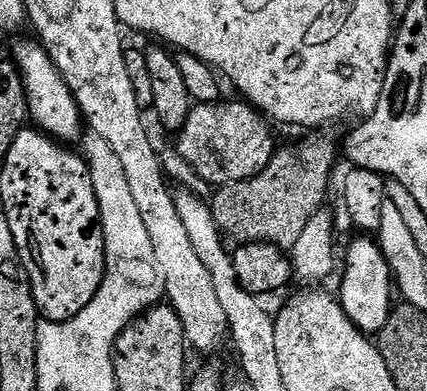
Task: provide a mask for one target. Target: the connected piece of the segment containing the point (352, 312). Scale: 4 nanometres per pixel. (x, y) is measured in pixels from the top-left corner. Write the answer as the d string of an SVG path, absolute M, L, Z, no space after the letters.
M371 237L359 238L363 239L355 239L347 247L347 268L343 271L343 284L337 290L337 298L349 321L353 321L364 335L375 337L381 329L385 329L385 321L389 321L391 316L393 276L378 242Z

